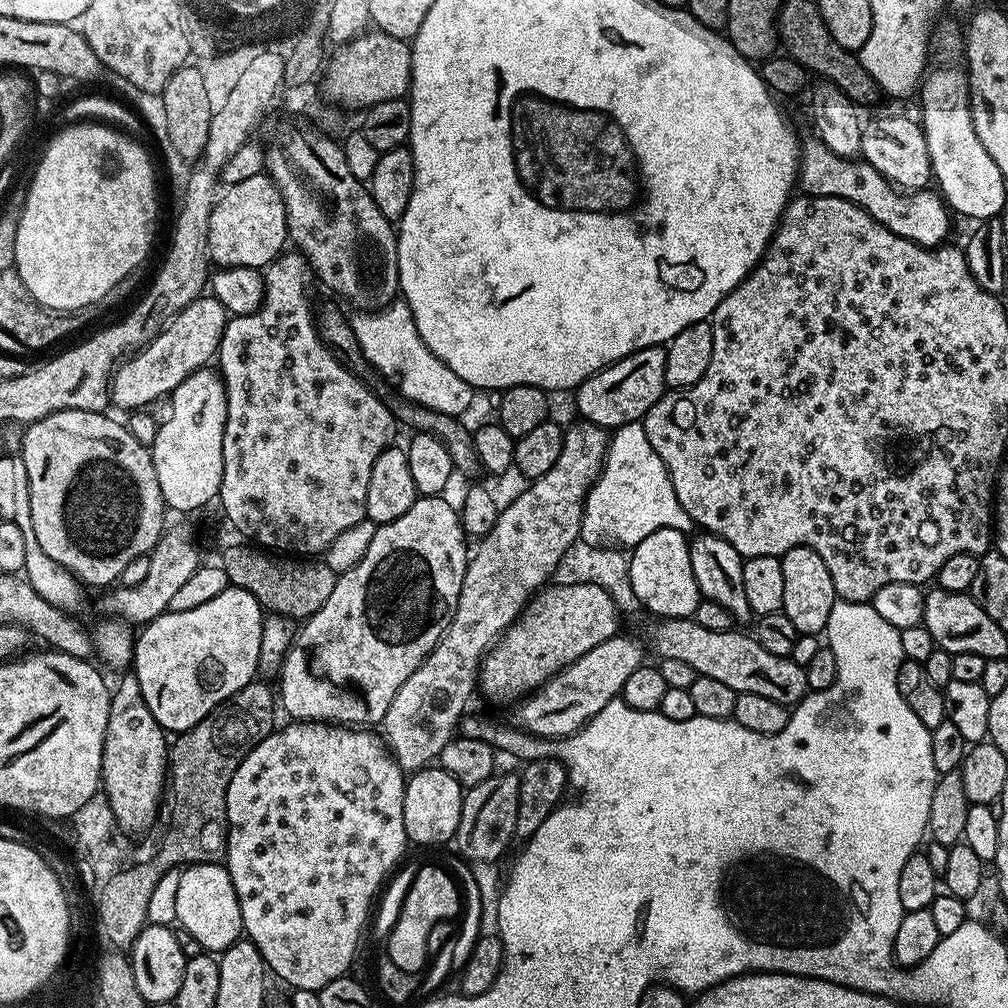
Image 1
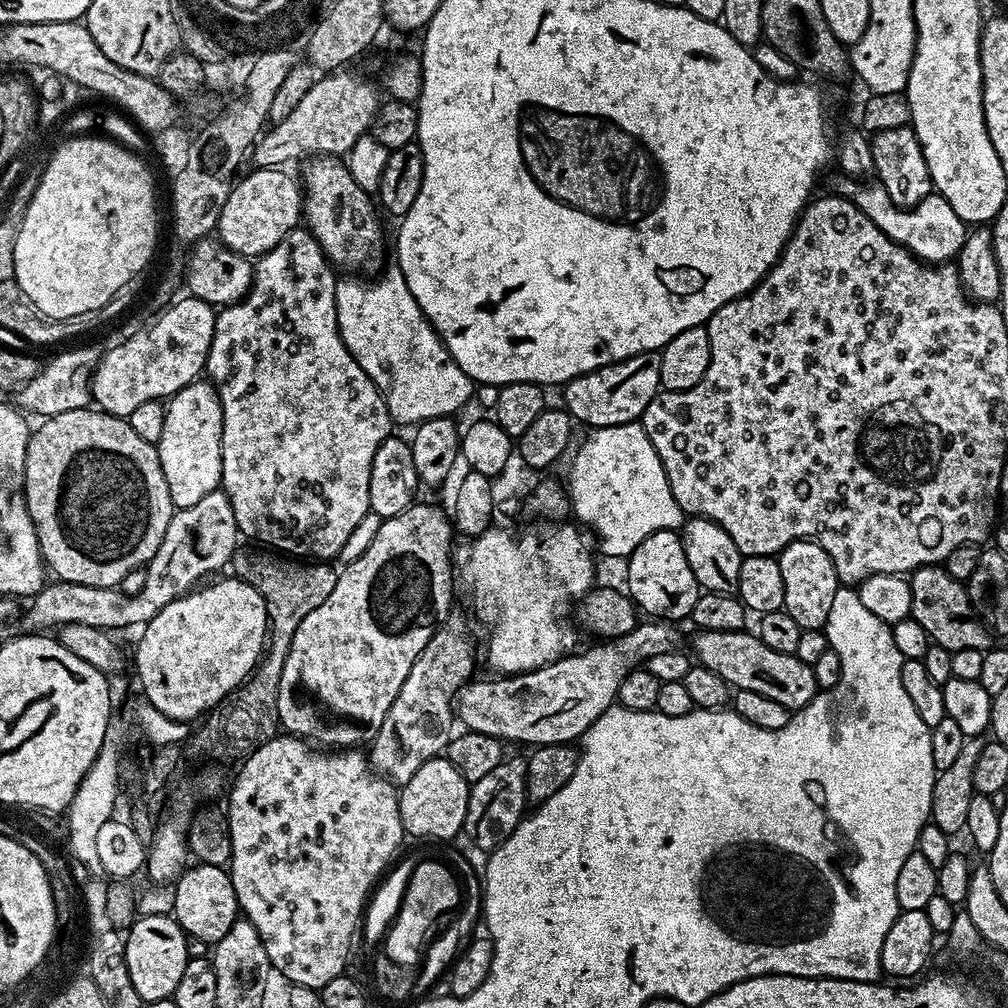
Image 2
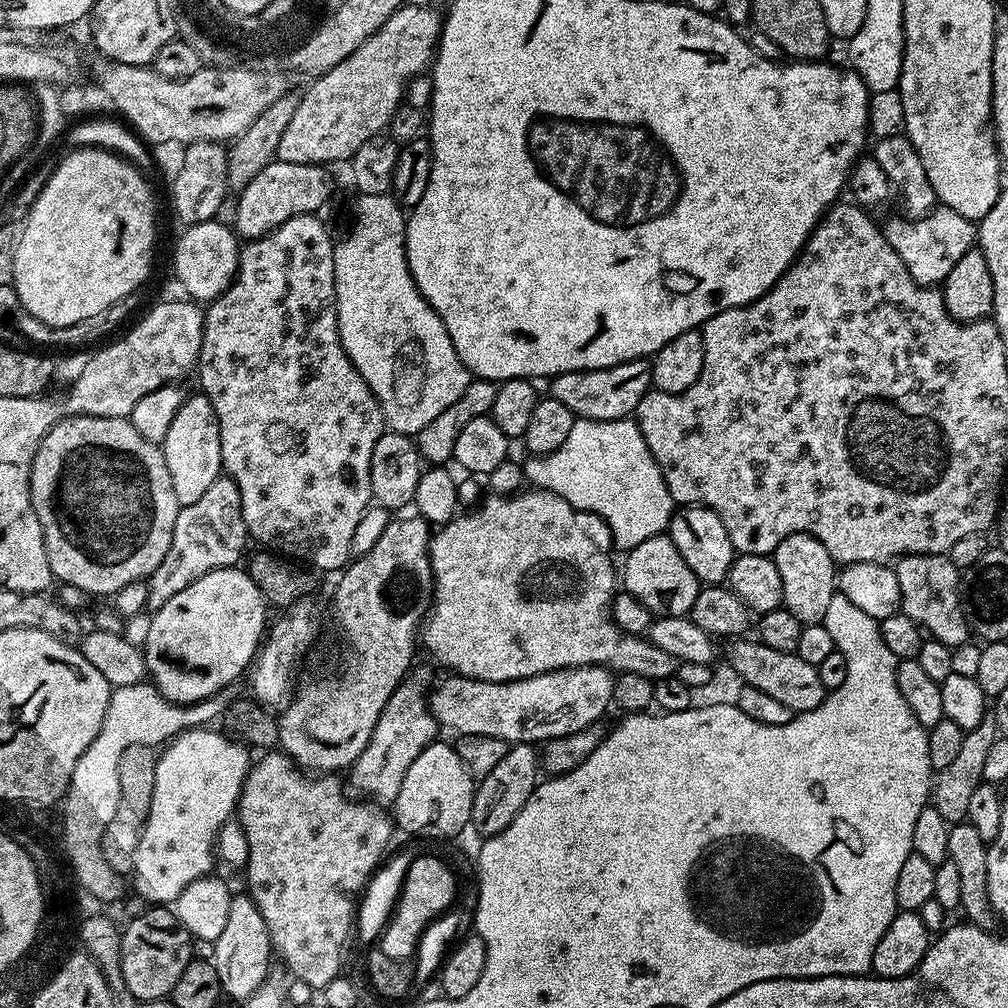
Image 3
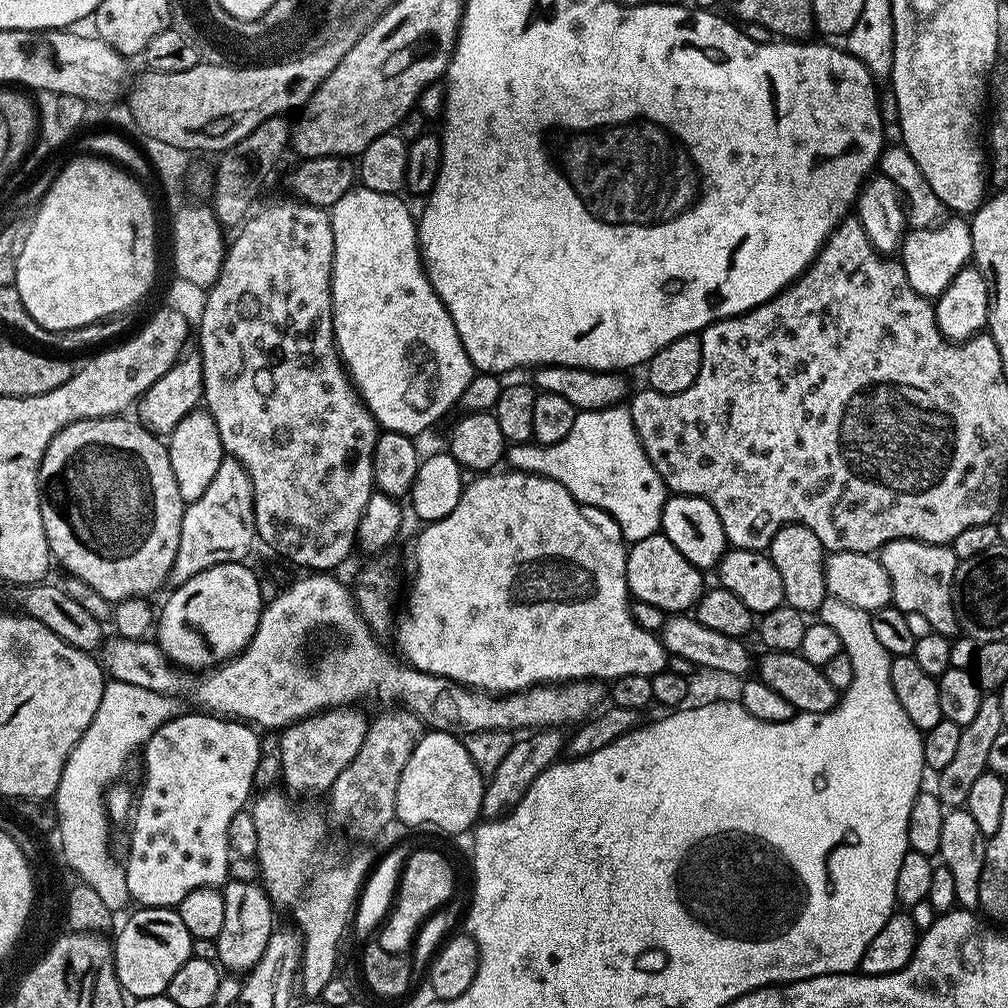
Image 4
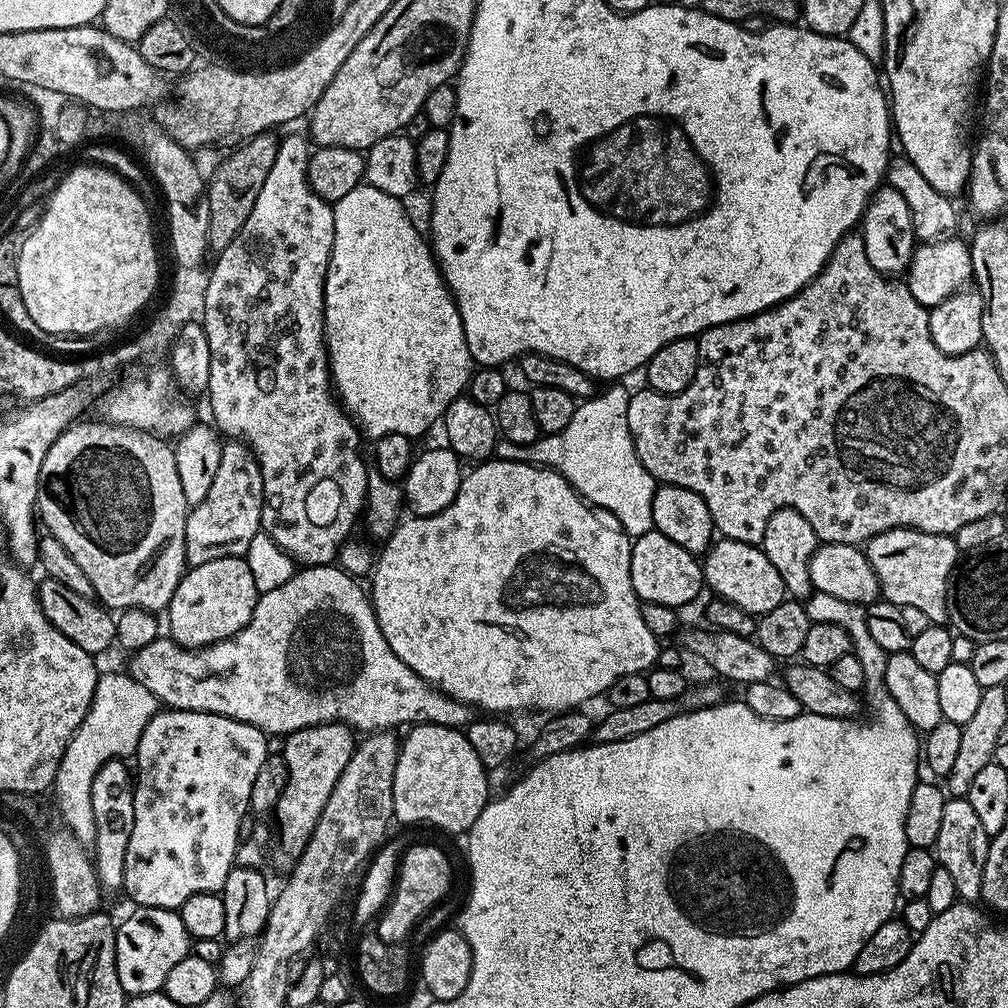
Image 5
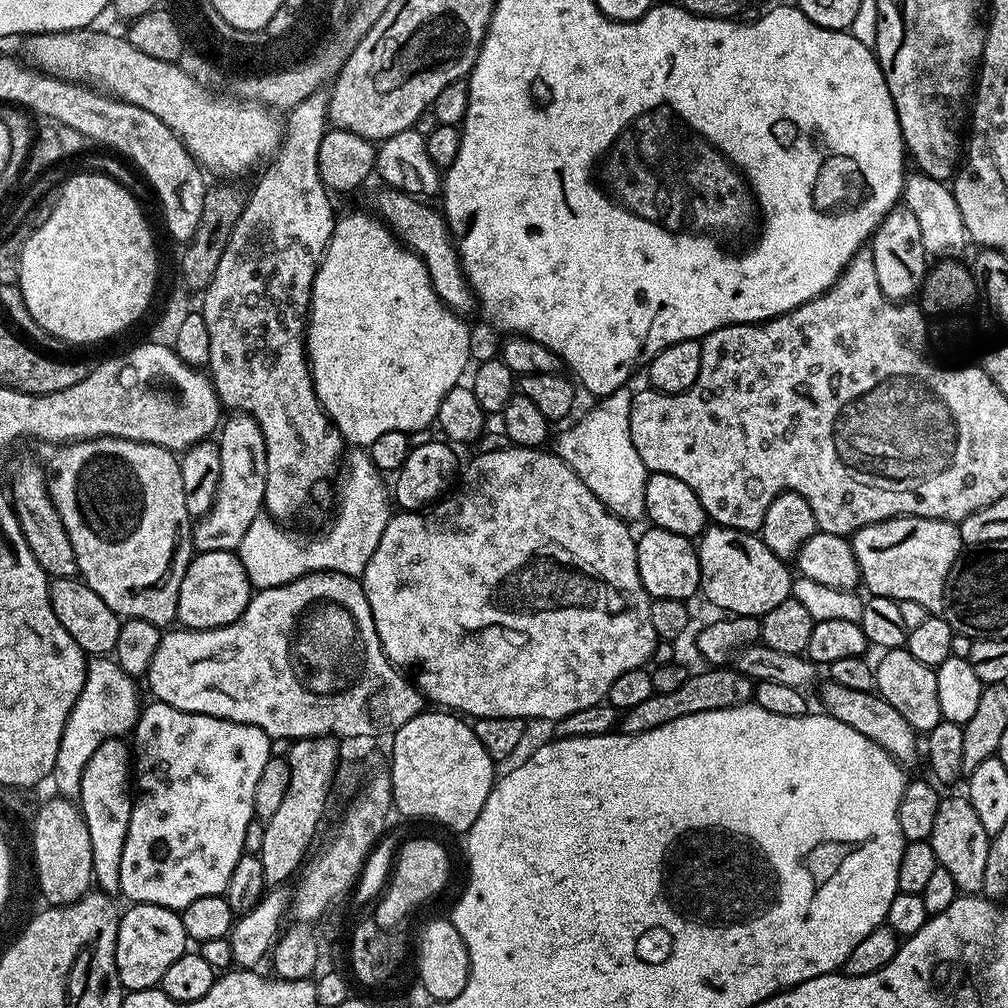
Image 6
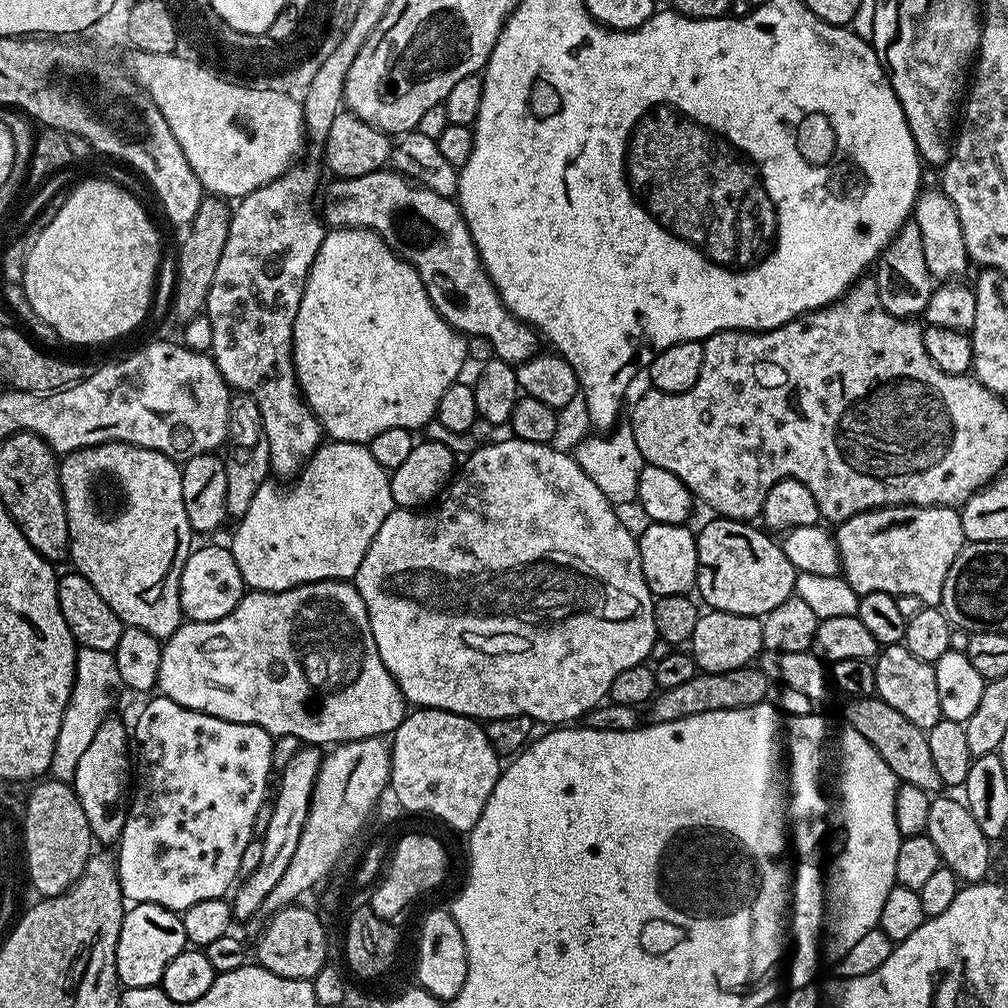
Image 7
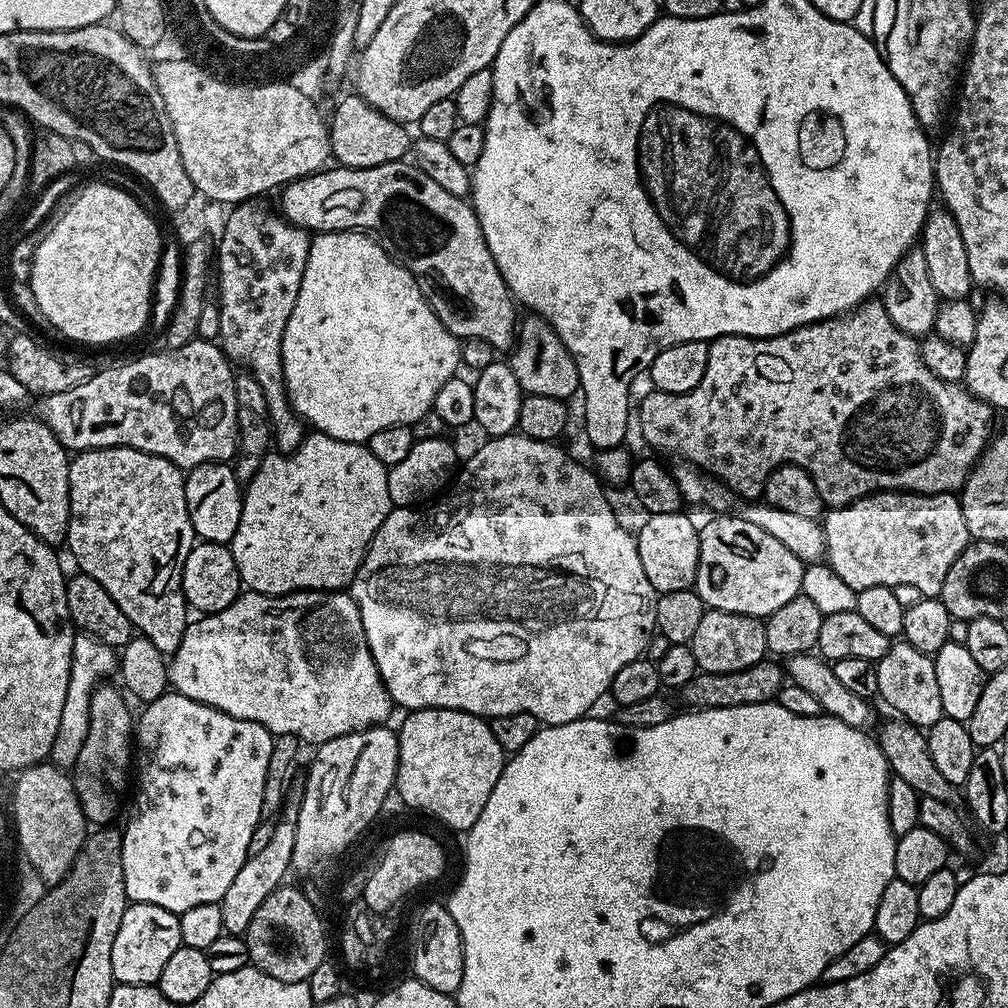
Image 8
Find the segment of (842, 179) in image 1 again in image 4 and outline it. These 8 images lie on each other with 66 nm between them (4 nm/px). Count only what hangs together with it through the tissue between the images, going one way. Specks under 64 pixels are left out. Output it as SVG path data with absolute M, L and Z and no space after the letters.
M964 218L945 219L933 228L913 228L900 245L901 264L906 270L907 282L916 293L928 299L940 296L942 290L953 280L958 270L969 267L972 260L972 230Z

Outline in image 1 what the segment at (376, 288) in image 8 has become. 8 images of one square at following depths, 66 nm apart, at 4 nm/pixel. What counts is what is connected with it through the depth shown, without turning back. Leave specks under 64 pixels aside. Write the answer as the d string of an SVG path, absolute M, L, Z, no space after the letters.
M397 298L384 308L360 310L355 315L351 317L354 338L358 338L360 353L369 369L373 368L382 379L389 380L409 404L457 418L465 415L463 412L472 404L474 389L462 382L462 378L422 342L414 314L404 299Z

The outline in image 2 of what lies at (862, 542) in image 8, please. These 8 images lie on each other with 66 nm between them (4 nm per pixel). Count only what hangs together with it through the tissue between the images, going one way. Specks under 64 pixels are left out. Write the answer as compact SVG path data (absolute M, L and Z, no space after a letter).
M940 564L917 568L910 576L911 619L926 630L931 643L942 646L954 653L958 650L978 650L984 652L993 647L994 636L983 620L973 615L972 603L967 587L961 581L950 578L950 574Z

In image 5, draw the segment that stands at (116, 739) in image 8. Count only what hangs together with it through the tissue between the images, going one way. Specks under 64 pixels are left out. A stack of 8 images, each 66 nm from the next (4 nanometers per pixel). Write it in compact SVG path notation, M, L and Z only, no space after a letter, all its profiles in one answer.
M123 759L111 760L98 770L94 786L90 790L90 802L94 802L94 826L96 843L94 863L101 889L119 893L126 874L126 846L130 846L130 834L134 830L134 776Z

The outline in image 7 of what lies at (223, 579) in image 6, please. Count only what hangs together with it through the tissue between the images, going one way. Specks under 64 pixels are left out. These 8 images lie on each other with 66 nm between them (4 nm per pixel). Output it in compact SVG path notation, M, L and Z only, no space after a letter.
M204 544L193 547L186 558L182 578L180 579L180 609L188 620L198 622L214 622L218 618L226 618L246 591L242 578L242 570L238 570L238 562L234 562L231 547L220 544Z

